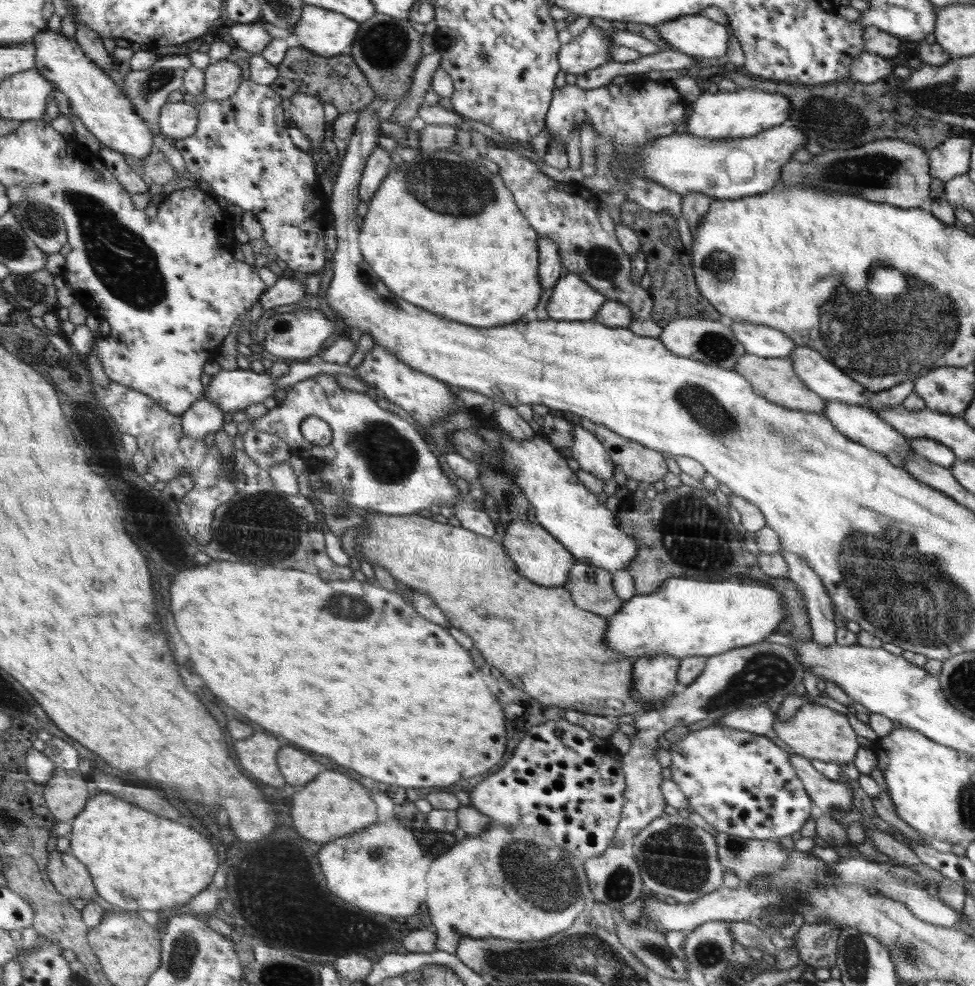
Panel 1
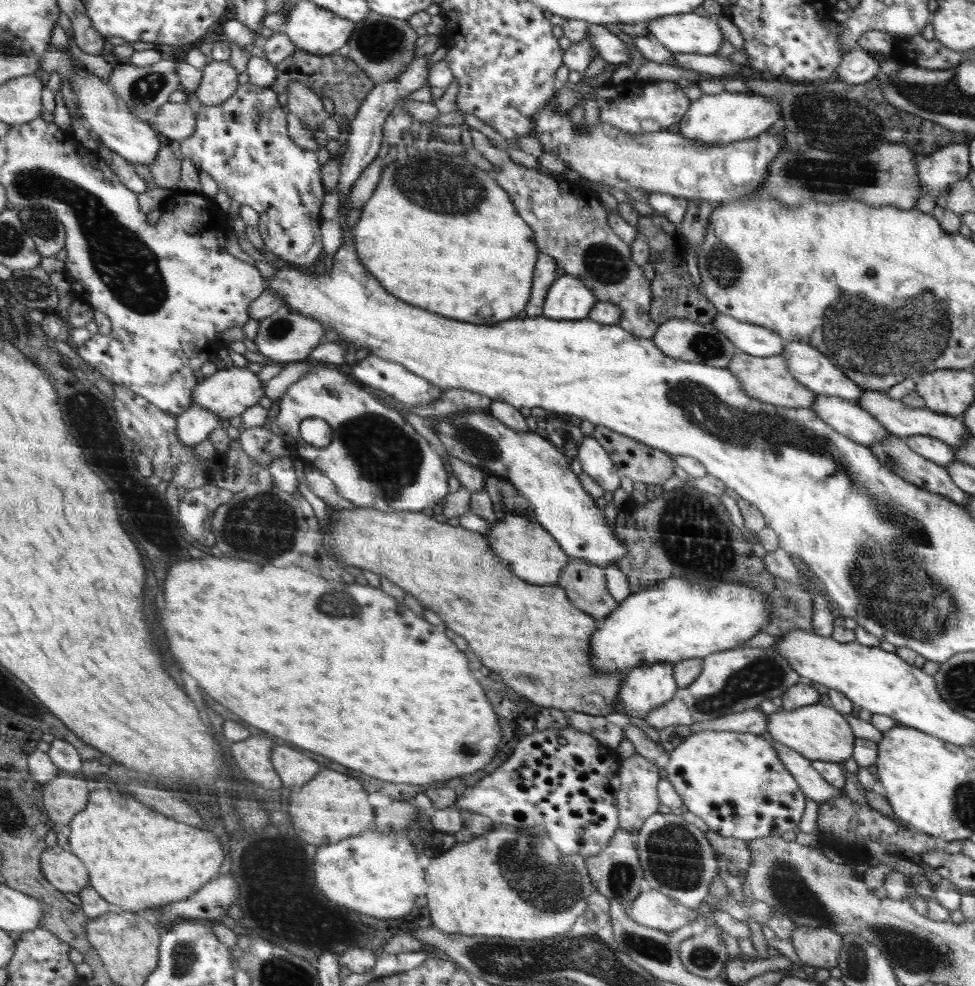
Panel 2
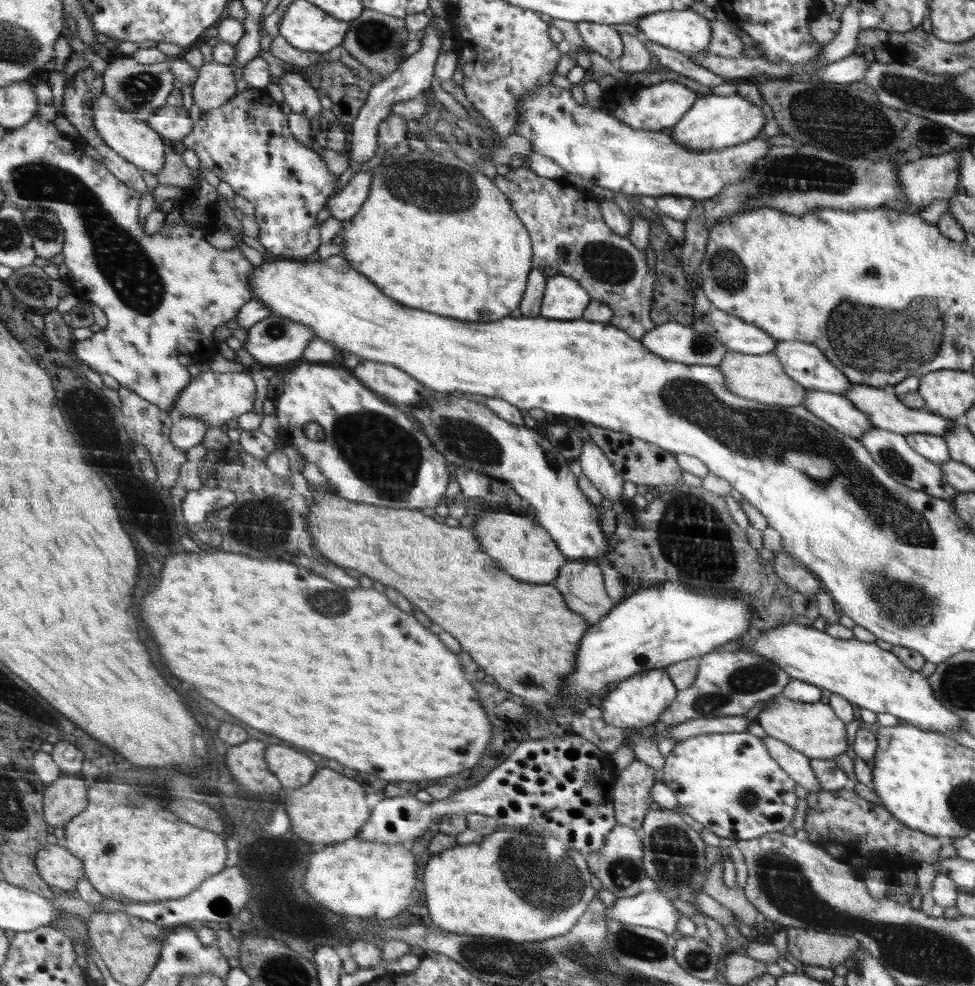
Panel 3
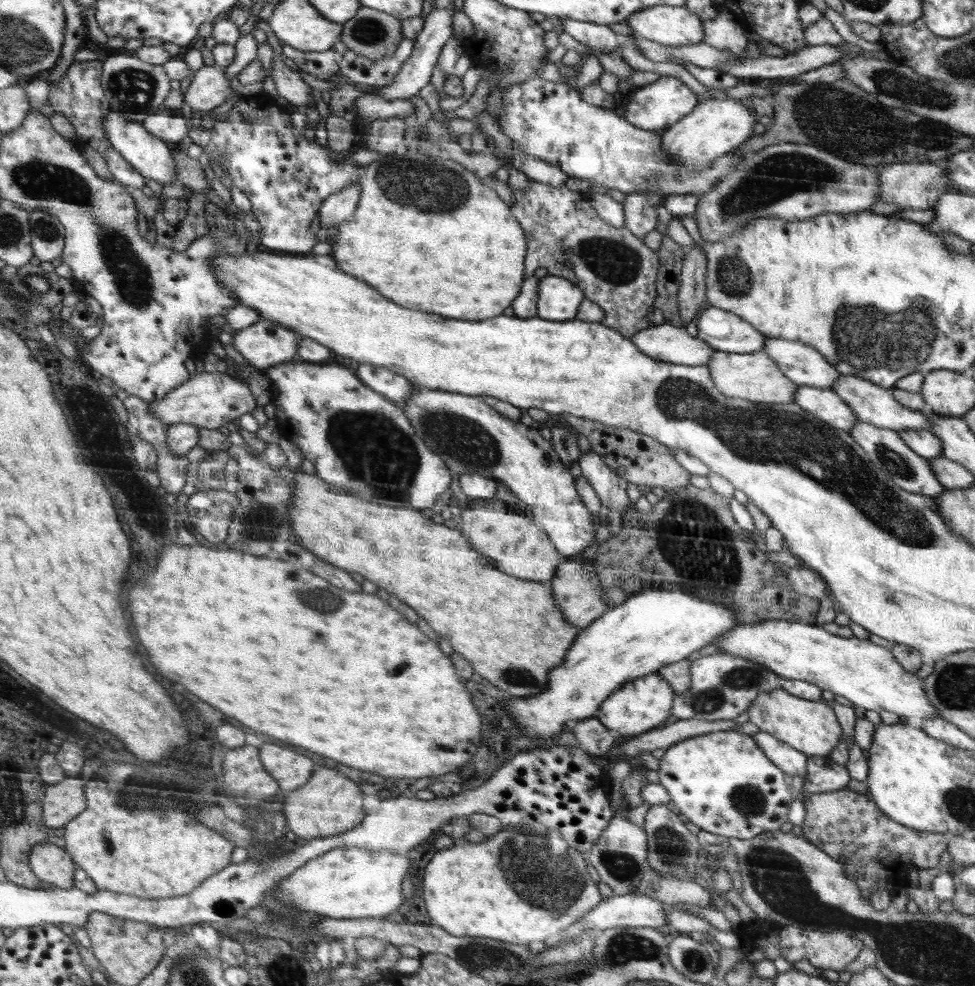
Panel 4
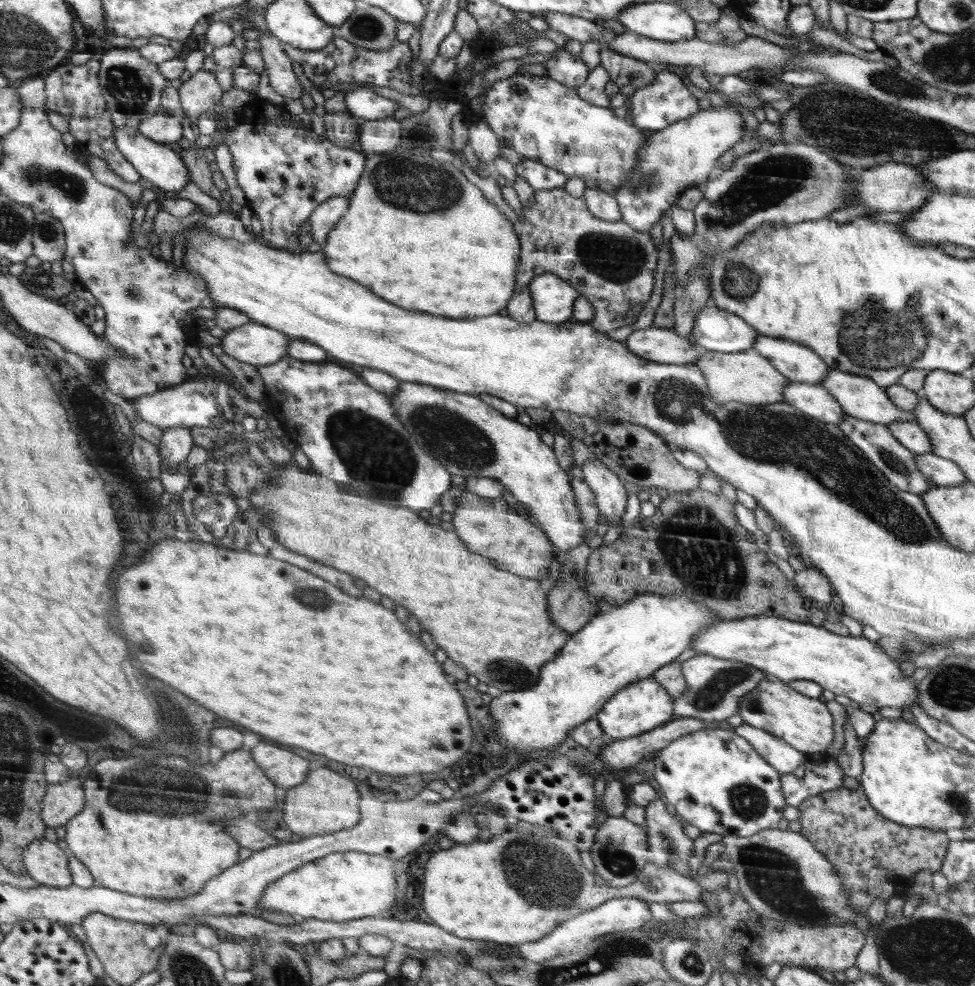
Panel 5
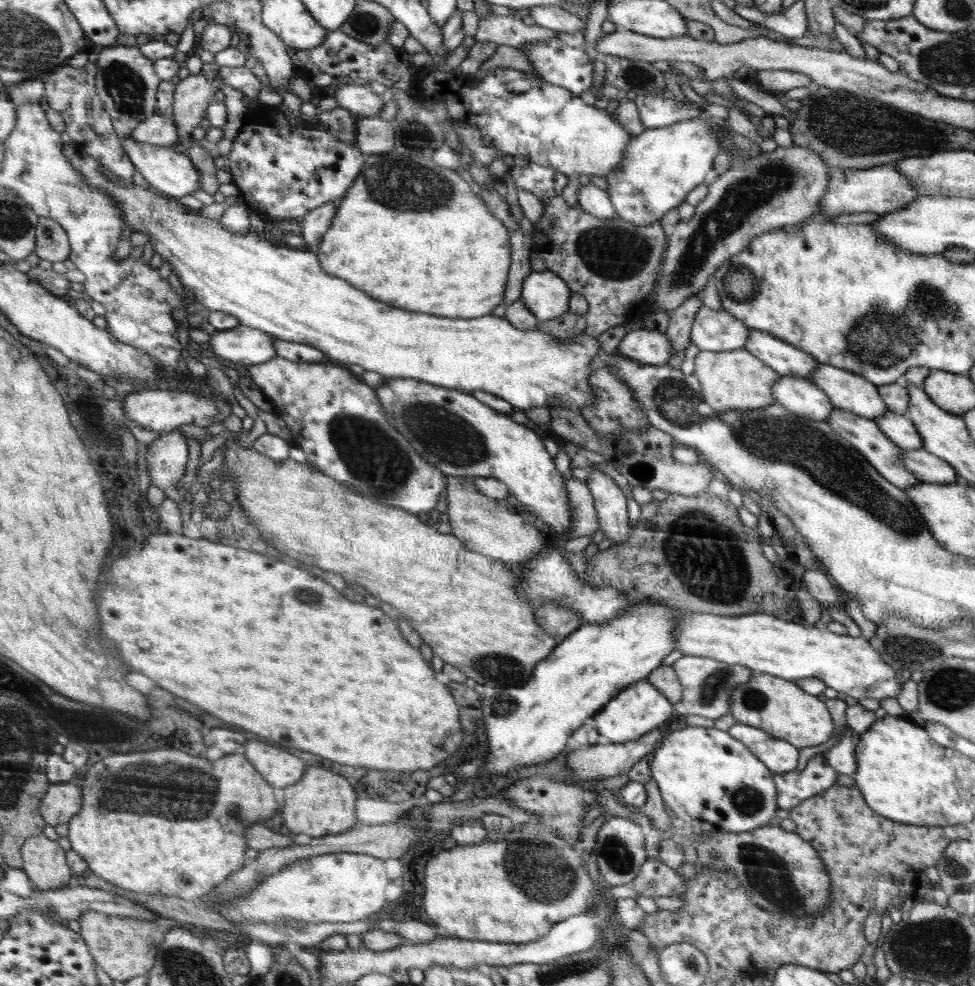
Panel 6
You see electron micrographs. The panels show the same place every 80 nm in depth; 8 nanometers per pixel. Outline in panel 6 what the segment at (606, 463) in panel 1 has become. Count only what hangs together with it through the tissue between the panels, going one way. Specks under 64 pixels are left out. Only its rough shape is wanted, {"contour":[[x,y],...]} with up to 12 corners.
{"contour":[[587,469],[599,528],[628,541],[626,496],[600,470]]}

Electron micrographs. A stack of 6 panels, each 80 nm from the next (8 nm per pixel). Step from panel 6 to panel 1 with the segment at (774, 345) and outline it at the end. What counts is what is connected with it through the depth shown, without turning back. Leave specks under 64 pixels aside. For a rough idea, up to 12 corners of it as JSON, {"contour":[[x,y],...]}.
{"contour":[[797,346],[794,371],[828,400],[866,407],[871,392],[822,356]]}

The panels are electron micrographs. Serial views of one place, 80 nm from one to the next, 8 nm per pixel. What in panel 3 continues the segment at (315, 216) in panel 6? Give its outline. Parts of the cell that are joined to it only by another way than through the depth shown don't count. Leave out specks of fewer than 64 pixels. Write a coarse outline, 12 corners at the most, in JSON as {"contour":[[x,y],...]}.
{"contour":[[371,170],[328,200],[331,218],[351,219],[371,194]]}

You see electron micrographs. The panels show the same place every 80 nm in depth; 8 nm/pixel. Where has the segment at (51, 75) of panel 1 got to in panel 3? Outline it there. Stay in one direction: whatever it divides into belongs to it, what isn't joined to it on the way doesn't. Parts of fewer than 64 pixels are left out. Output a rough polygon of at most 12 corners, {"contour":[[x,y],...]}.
{"contour":[[107,92],[95,125],[116,152],[158,176],[166,144]]}

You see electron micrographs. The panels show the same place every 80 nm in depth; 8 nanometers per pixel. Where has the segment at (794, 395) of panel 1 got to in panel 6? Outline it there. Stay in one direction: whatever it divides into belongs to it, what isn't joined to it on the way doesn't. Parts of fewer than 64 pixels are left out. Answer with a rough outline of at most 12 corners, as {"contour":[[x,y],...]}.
{"contour":[[746,348],[700,351],[713,411],[767,408],[781,375]]}

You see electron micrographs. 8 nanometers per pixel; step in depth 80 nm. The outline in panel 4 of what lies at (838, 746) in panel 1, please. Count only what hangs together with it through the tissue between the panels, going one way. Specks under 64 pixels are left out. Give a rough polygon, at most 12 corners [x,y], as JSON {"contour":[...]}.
{"contour":[[760,694],[748,720],[810,756],[830,755],[842,725],[824,700]]}

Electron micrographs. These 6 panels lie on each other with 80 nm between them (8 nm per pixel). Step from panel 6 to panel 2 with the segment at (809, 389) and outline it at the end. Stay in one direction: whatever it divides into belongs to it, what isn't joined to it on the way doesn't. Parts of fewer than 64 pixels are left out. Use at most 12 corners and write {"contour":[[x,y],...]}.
{"contour":[[819,395],[810,410],[859,444],[892,434],[852,400]]}

